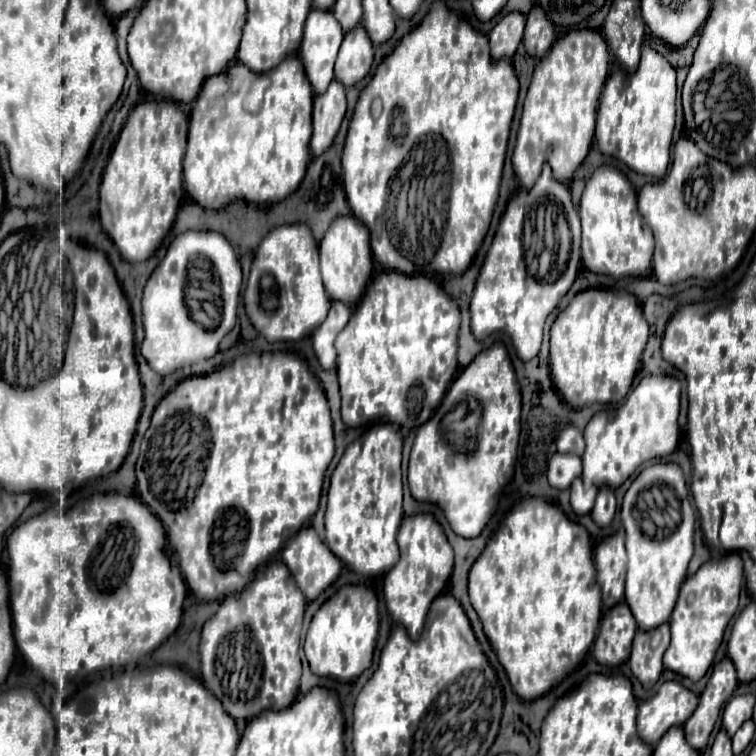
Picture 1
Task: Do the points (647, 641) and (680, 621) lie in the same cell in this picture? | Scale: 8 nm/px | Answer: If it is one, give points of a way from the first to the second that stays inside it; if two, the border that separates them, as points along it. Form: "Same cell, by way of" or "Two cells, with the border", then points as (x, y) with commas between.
Two cells, with the border (664, 669), (662, 663), (663, 656), (665, 655), (667, 648), (670, 646), (670, 626), (668, 625), (668, 623)

